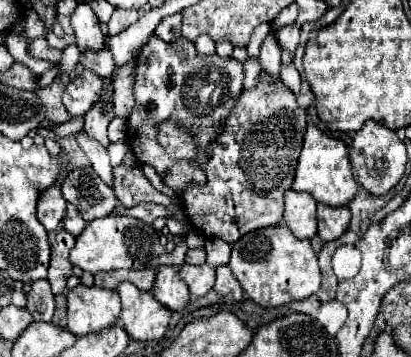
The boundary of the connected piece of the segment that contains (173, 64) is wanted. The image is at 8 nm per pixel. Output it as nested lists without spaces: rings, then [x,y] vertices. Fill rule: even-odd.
[[[151,35],[135,61],[135,107],[127,117],[125,131],[125,141],[133,157],[139,165],[151,165],[161,175],[165,185],[171,187],[175,193],[183,193],[189,181],[203,185],[205,173],[201,173],[201,169],[189,163],[169,161],[169,155],[165,153],[165,149],[161,149],[157,141],[157,125],[161,123],[161,119],[175,119],[193,135],[199,151],[207,151],[213,145],[215,137],[221,133],[223,121],[231,113],[235,99],[241,95],[241,91],[243,65],[233,57],[223,59],[217,53],[203,57],[195,51],[193,41],[179,37],[177,41],[165,43],[157,35]]]

